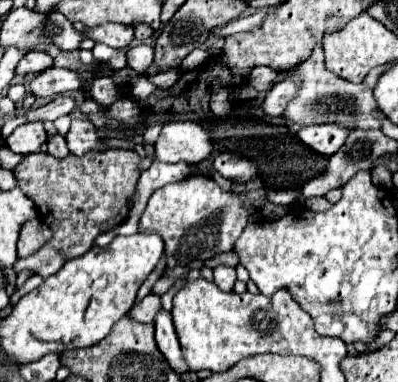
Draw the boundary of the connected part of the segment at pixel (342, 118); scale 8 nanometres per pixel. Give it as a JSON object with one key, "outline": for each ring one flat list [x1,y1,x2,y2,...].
{"outline":[[317,46,313,50,311,58,305,60,303,64,299,64,289,76,295,76,301,80,301,88,297,90,297,94,293,96,293,100,287,104,287,108,281,114,293,132,303,126,309,126,309,124,325,124,325,122,341,124,351,130,381,128,381,120,377,116,373,116,373,112,379,110,373,90,367,84,353,84,353,82,347,82,347,80,335,76,333,72,327,72,327,68,323,66,323,48,321,46]]}

